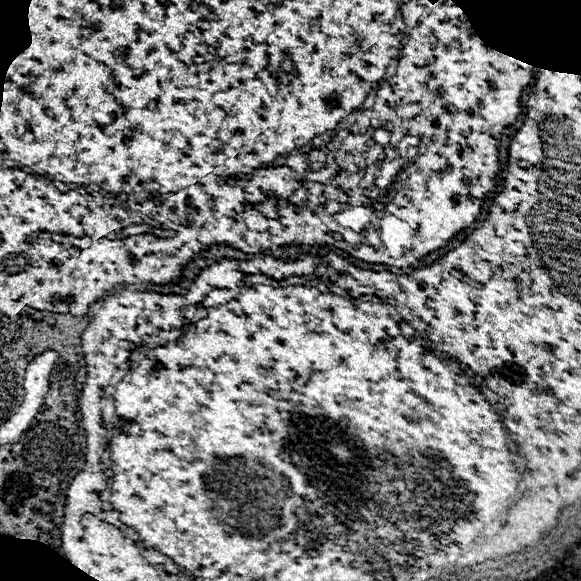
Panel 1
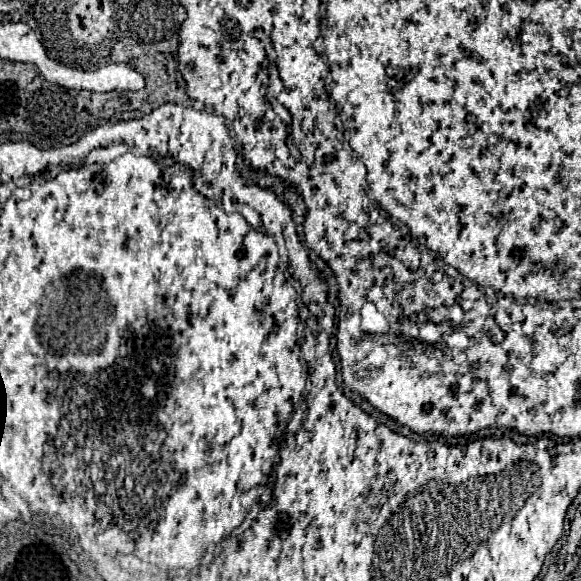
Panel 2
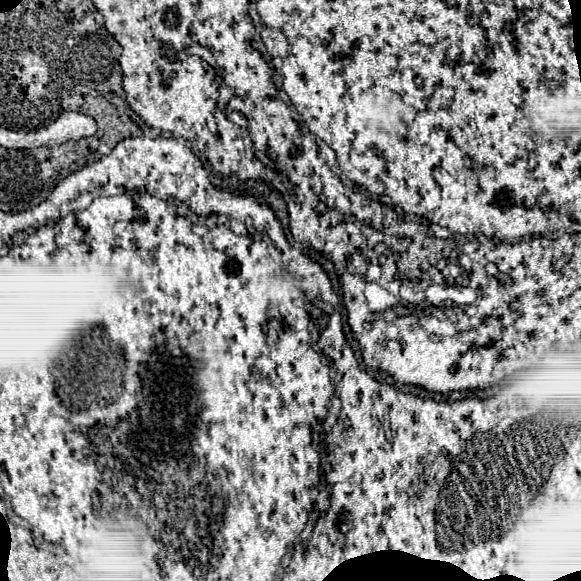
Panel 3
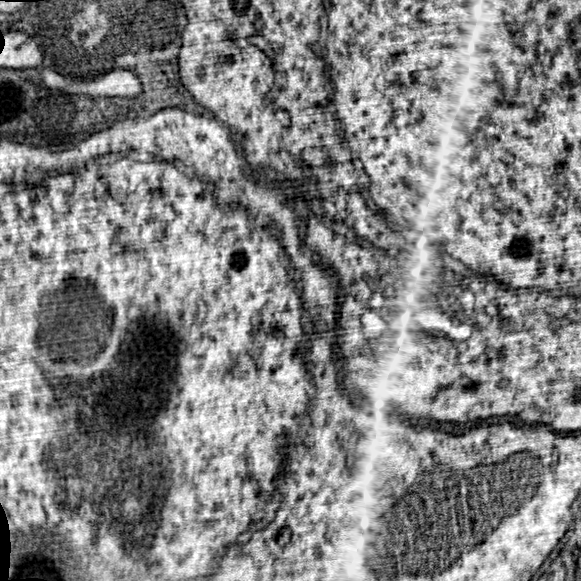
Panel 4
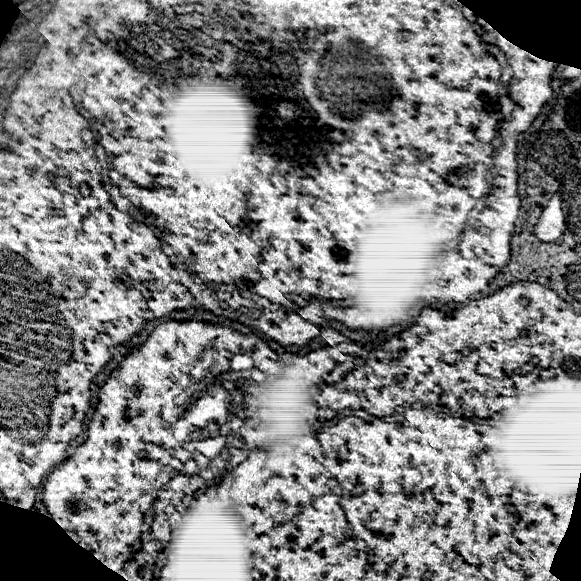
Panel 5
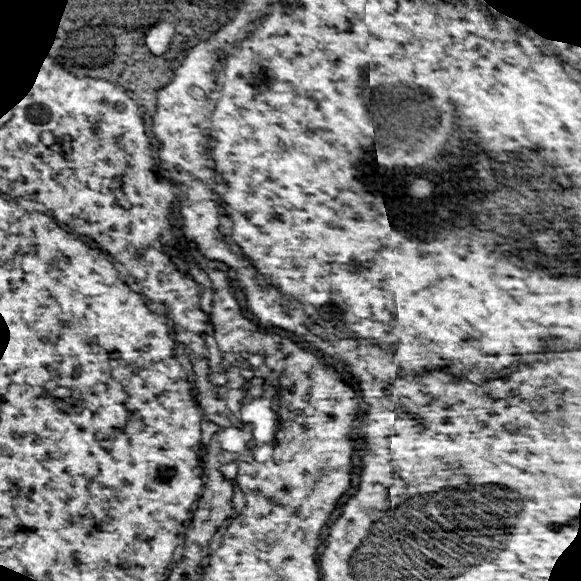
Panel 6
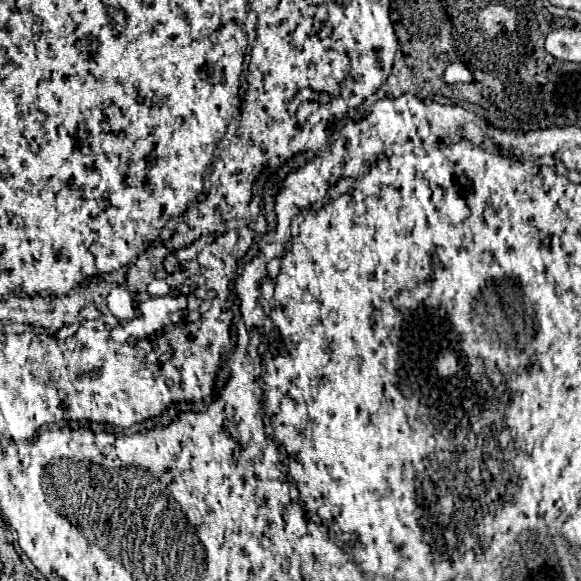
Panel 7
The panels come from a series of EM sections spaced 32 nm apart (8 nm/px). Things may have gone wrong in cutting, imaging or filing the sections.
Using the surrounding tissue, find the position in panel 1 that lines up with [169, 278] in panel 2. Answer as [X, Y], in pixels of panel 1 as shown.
[245, 393]

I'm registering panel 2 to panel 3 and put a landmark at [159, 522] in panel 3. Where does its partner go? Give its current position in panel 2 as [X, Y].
[105, 482]

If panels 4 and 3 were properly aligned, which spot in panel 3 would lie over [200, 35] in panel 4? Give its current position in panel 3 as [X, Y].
[138, 59]

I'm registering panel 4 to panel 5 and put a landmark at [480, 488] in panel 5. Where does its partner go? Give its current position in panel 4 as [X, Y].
[389, 32]

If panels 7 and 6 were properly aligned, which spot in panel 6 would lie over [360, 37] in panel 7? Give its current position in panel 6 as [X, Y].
[85, 112]

